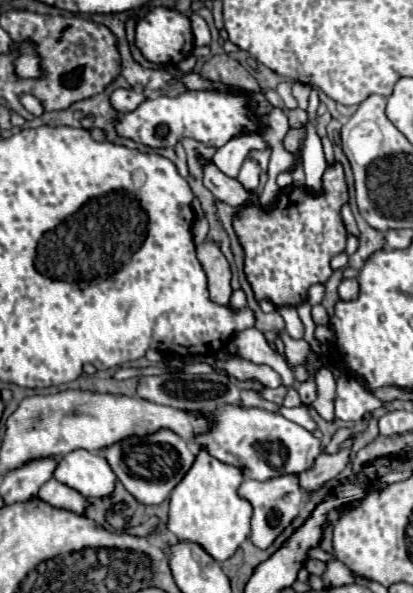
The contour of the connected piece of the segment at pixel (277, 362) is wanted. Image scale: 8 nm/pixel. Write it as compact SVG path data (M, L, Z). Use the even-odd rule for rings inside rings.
M256 328L240 330L240 332L236 332L232 336L232 342L236 344L238 354L244 360L250 360L254 364L256 362L258 364L266 364L266 366L274 368L282 376L286 386L288 384L296 384L292 370L286 366L286 360L274 348L270 348L270 344L266 342L266 338L264 338L264 334L260 330L256 330Z

